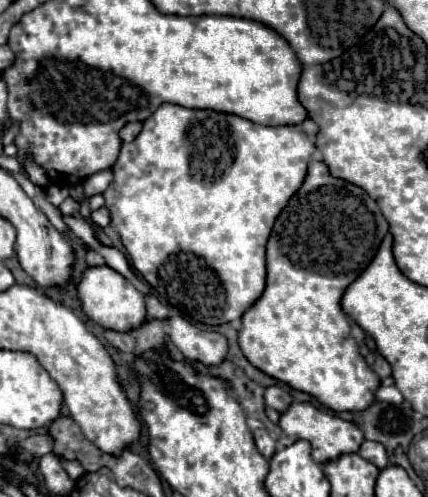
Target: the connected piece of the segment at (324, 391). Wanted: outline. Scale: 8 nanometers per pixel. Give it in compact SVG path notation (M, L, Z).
M310 161L302 187L292 195L272 227L266 245L268 275L264 293L242 315L238 345L244 357L256 369L288 383L292 389L316 397L334 411L366 409L374 401L380 379L360 357L358 345L350 337L350 323L340 307L340 297L344 289L368 267L386 233L388 223L376 201L364 189L330 177L322 161Z

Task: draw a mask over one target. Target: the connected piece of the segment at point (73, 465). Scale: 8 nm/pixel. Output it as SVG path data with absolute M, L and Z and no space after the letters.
M60 459L60 463L62 463L64 471L66 471L72 479L78 479L78 477L84 475L84 469L82 469L82 465L80 465L78 461L64 461L64 459Z

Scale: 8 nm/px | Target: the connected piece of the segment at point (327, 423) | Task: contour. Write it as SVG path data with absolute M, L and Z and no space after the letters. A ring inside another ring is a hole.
M292 403L290 409L286 413L282 413L282 417L280 417L280 429L282 429L282 433L280 433L278 441L282 445L290 445L300 439L308 441L312 445L312 457L320 465L334 461L334 459L348 455L348 453L358 453L360 445L364 443L364 433L360 427L356 427L350 421L340 419L334 413L320 411L312 403Z

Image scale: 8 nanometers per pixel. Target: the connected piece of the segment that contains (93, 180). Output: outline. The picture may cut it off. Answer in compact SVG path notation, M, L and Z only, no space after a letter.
M110 169L100 171L100 173L94 173L92 177L88 177L84 181L84 193L86 193L86 197L92 197L92 195L102 193L110 185L110 181L112 181L112 171Z

